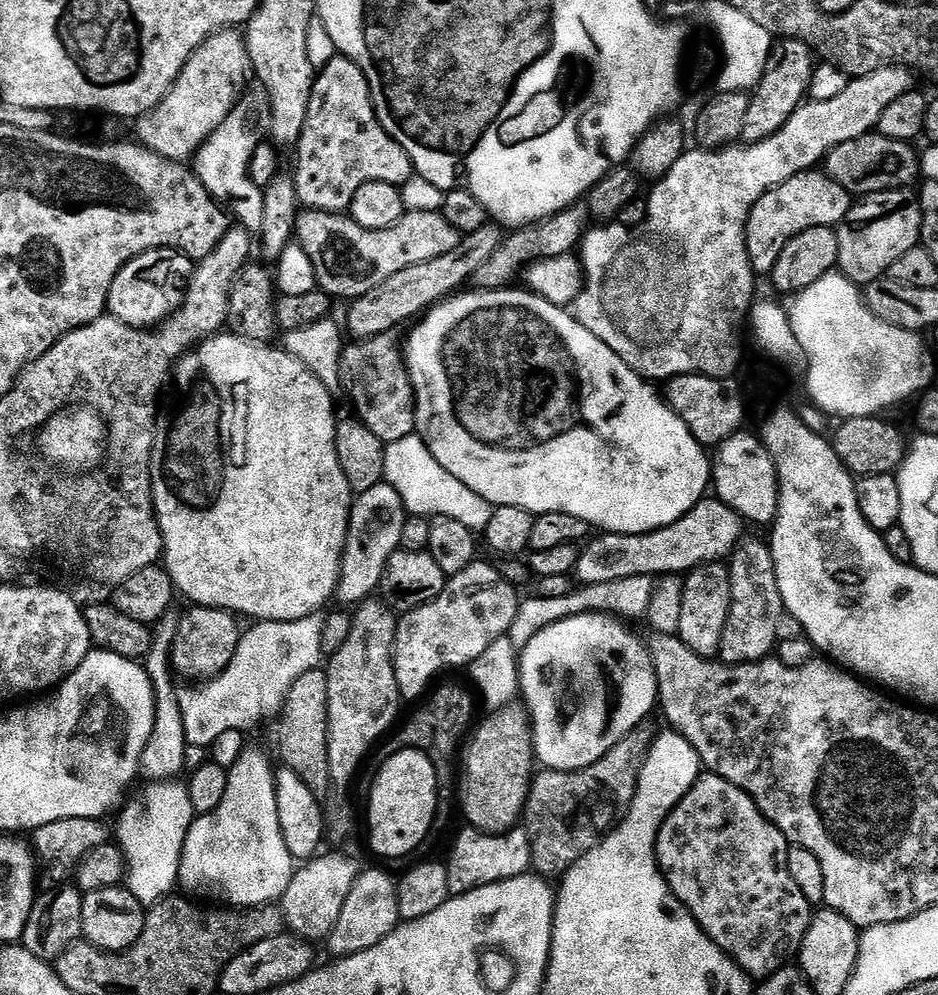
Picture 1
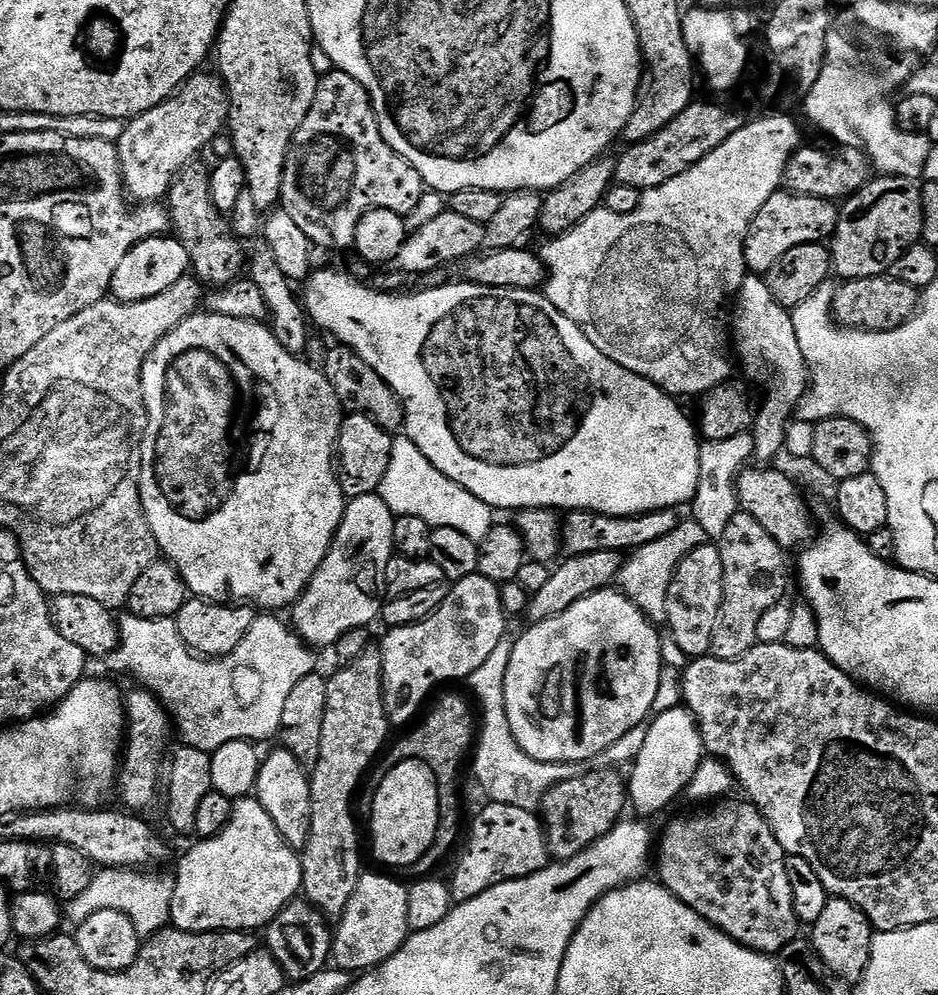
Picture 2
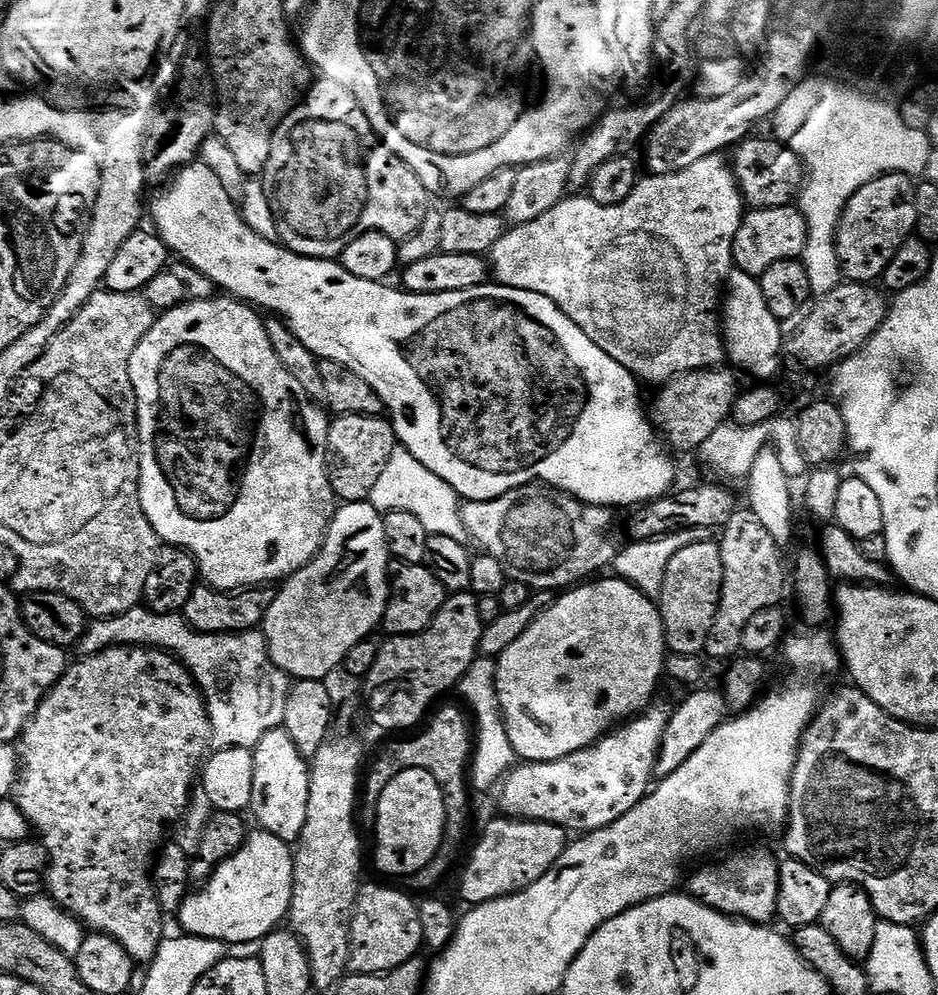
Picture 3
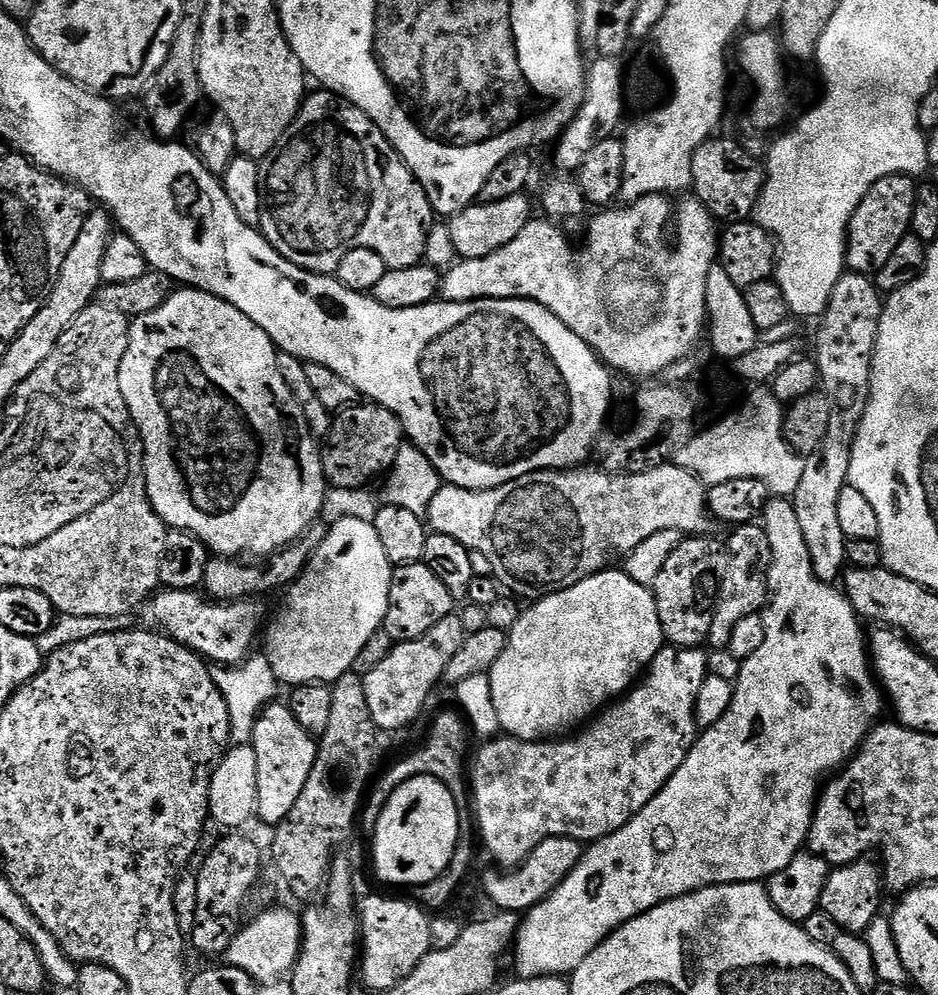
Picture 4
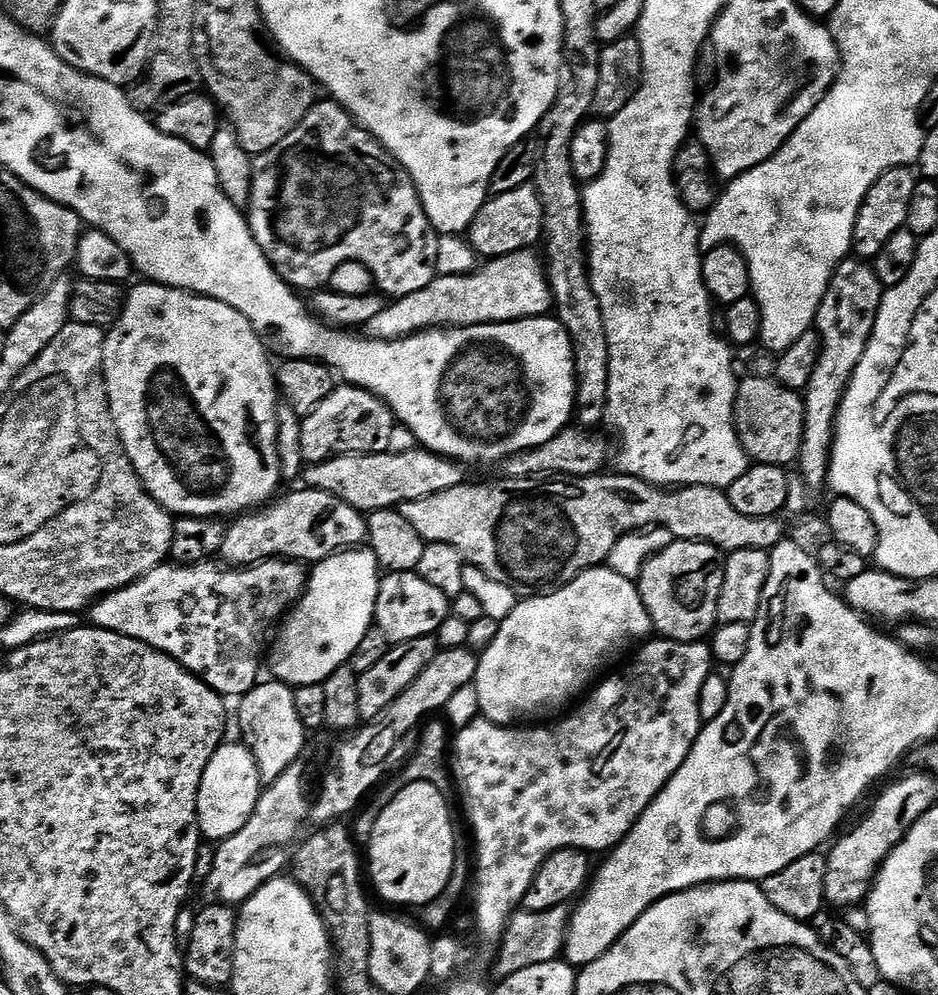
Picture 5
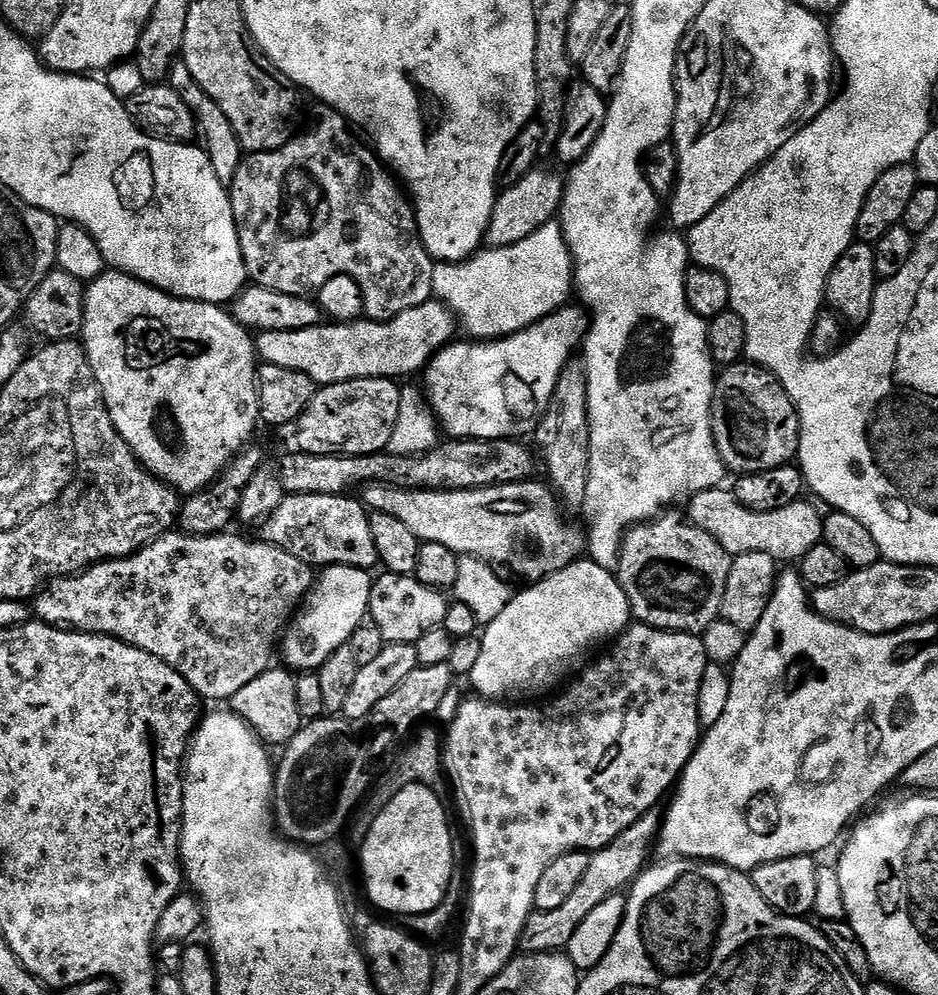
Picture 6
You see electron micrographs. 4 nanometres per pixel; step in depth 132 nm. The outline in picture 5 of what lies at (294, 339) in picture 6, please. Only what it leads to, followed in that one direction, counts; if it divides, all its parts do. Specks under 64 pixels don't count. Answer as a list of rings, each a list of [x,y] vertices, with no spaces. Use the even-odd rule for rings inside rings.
[[[532,250],[523,252],[515,252],[514,254],[506,254],[499,256],[497,260],[489,260],[481,263],[479,266],[472,269],[471,272],[463,272],[461,276],[441,276],[437,275],[434,282],[430,282],[430,286],[425,286],[422,290],[417,290],[414,294],[406,294],[399,298],[393,299],[382,310],[382,314],[378,314],[378,318],[374,318],[366,326],[367,331],[371,333],[377,340],[400,340],[404,336],[412,336],[415,332],[424,332],[428,328],[465,328],[470,324],[497,324],[498,322],[510,322],[511,320],[529,320],[532,316],[547,316],[553,311],[552,303],[552,287],[548,285],[548,274],[545,265],[536,257],[537,253]]]

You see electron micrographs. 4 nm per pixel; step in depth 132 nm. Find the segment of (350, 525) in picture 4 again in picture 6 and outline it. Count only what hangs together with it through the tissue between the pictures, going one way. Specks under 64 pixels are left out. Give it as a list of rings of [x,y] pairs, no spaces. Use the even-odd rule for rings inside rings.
[[[336,564],[333,568],[323,569],[319,573],[312,591],[308,593],[302,610],[297,611],[282,637],[282,656],[284,652],[285,660],[283,663],[297,673],[308,674],[313,670],[320,669],[336,651],[345,647],[351,641],[354,630],[358,630],[358,626],[365,623],[366,617],[369,615],[368,603],[373,583],[373,577],[363,568],[351,568]]]

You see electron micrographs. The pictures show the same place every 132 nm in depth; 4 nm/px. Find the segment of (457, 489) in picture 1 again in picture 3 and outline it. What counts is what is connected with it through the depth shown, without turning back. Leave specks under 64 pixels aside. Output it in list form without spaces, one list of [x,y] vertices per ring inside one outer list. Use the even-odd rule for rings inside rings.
[[[398,444],[390,456],[390,462],[378,478],[377,485],[371,491],[369,503],[372,503],[380,513],[397,512],[406,510],[421,519],[422,526],[426,527],[429,535],[454,538],[455,541],[467,543],[468,531],[461,518],[462,502],[457,492],[454,491],[444,479],[438,478],[424,466],[409,451]]]

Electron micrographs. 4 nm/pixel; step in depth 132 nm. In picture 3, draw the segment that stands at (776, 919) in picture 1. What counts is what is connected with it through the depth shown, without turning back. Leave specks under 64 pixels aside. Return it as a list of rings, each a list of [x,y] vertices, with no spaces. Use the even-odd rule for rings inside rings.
[[[744,848],[717,864],[708,864],[705,868],[698,869],[693,876],[691,873],[686,880],[686,892],[699,904],[710,906],[724,916],[734,916],[738,920],[768,926],[778,916],[780,865],[781,861],[775,860],[764,848]]]

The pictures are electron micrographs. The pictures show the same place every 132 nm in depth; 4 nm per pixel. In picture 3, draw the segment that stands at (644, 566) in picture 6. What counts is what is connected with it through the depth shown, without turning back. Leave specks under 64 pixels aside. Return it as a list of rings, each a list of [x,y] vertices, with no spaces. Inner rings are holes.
[[[711,539],[686,546],[686,550],[678,550],[678,554],[670,558],[666,582],[662,582],[658,597],[664,642],[669,653],[700,656],[704,652],[706,638],[710,638],[718,614],[723,577],[720,546]]]

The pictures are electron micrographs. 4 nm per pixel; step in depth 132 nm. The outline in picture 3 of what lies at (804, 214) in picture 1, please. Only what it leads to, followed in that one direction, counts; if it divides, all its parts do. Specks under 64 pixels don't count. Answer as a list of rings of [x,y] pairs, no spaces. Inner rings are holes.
[[[799,207],[758,208],[749,211],[738,226],[732,247],[732,262],[739,271],[758,278],[766,274],[770,266],[787,260],[800,260],[807,252],[808,227]]]

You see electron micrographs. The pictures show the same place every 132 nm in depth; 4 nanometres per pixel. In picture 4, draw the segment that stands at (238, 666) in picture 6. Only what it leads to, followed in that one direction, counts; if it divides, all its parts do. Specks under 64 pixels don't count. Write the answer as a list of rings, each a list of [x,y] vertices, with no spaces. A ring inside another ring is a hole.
[[[164,588],[147,601],[146,609],[149,618],[157,624],[153,625],[161,633],[171,636],[205,661],[216,666],[239,666],[253,651],[252,643],[255,640],[257,643],[261,631],[260,619],[264,616],[264,608],[260,604],[263,603],[256,598],[235,600],[233,604],[217,604],[196,590],[187,592]]]

